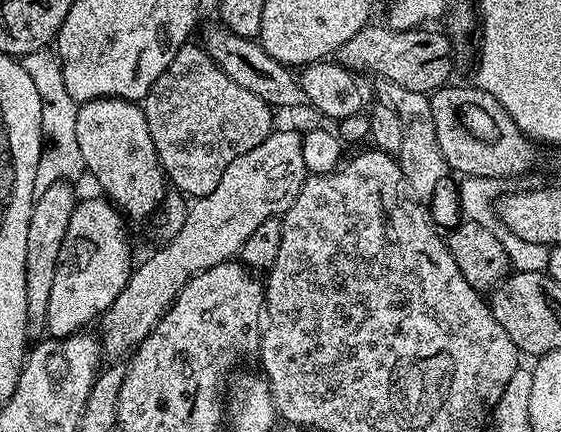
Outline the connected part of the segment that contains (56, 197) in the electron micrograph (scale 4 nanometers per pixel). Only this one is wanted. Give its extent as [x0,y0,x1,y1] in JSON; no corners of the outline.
[26,183,78,333]

